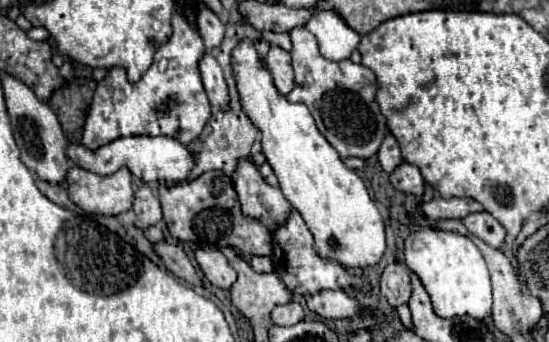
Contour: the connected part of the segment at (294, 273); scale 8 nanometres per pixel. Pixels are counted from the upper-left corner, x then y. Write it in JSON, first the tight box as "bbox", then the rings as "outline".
{"bbox":[273,211,369,295],"outline":[[[297,211],[291,213],[289,221],[283,225],[283,229],[273,231],[273,261],[275,261],[275,271],[279,273],[281,281],[287,285],[291,293],[299,295],[311,295],[323,289],[343,289],[343,287],[359,287],[363,291],[369,289],[369,283],[359,277],[351,275],[345,267],[337,265],[335,261],[323,259],[313,251],[313,235],[309,233],[305,221]]]}

